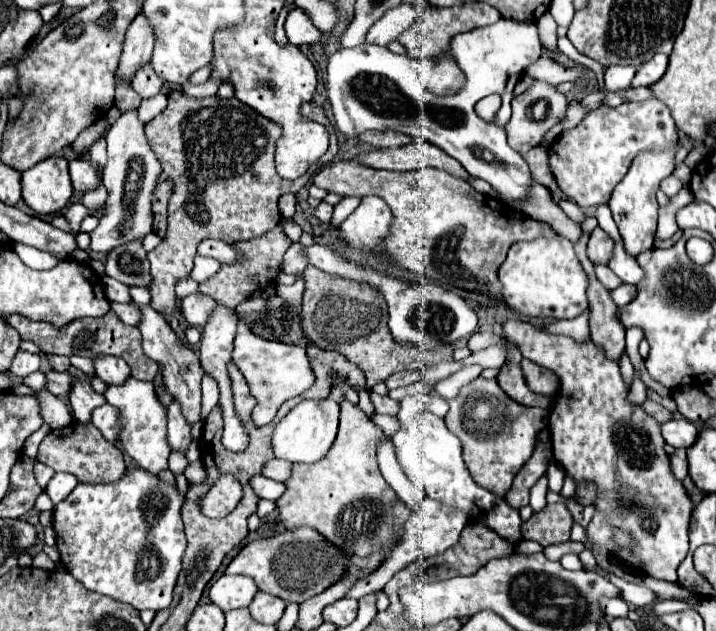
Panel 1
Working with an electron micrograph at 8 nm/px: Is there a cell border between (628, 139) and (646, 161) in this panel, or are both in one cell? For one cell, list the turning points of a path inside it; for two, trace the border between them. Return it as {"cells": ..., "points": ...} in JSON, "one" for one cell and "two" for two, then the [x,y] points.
{"cells":"two","points":[[607,205],[610,202],[614,187],[626,176],[632,161],[638,156],[638,153],[650,149],[664,150],[675,144],[678,145]]}

